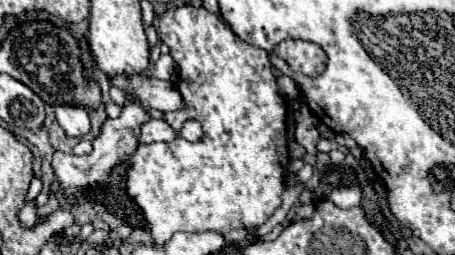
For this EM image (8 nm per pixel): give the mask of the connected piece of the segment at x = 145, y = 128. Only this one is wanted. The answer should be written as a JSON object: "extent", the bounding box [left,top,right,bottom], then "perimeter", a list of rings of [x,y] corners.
{"extent":[137,119,175,143],"perimeter":[[[151,119],[143,125],[139,125],[137,141],[153,143],[153,141],[171,141],[173,137],[175,137],[175,131],[171,131],[171,127],[167,127],[167,123],[163,119]]]}

